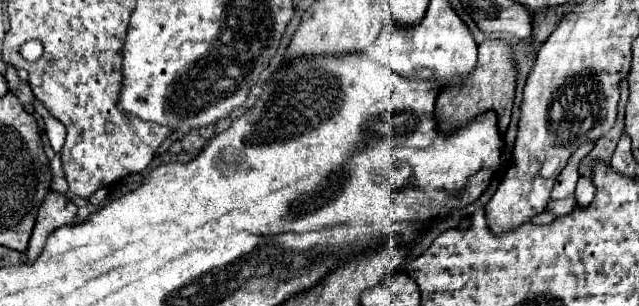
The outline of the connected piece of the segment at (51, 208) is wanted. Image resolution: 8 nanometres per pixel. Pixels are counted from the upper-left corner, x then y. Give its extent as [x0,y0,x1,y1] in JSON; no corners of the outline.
[25,192,77,264]

